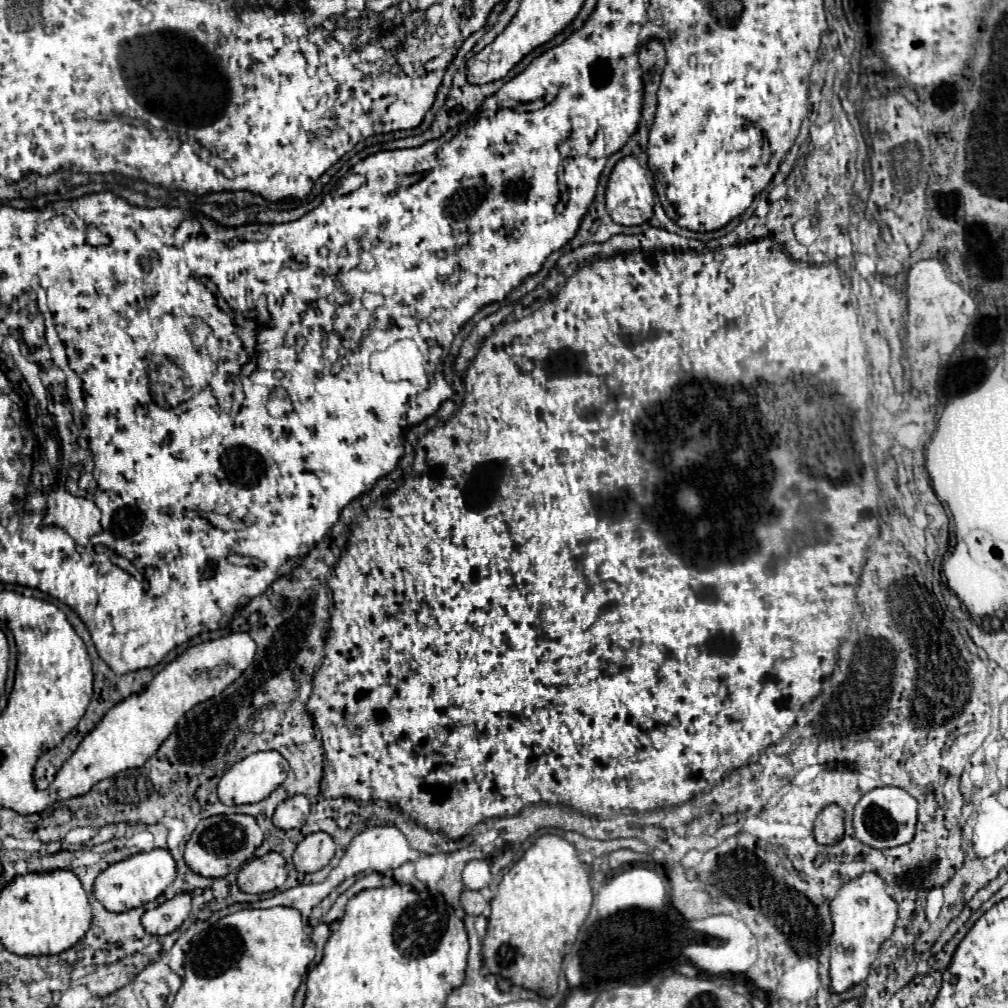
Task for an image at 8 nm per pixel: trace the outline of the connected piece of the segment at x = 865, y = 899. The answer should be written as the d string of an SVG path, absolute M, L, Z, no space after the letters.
M864 873L844 883L838 895L830 901L834 931L830 937L830 979L832 991L842 993L868 977L880 945L892 935L898 917L896 901L886 893L886 883L876 873Z

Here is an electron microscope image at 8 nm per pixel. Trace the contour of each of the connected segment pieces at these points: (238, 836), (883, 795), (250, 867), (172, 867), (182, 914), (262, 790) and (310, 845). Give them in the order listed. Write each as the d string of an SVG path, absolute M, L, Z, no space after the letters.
M214 815L198 823L190 841L186 843L184 859L186 865L204 877L224 877L230 871L238 869L242 863L254 857L254 851L262 845L264 833L258 827L256 819L250 815Z
M880 787L872 789L870 793L862 795L862 799L854 807L854 831L856 839L860 839L864 845L870 845L874 849L886 849L886 847L898 847L908 843L914 837L916 827L916 799L908 795L900 787Z
M266 853L260 859L246 863L238 873L238 887L244 893L266 893L284 885L286 861L280 853Z
M152 849L150 853L136 853L124 861L118 861L106 867L94 881L94 897L114 913L122 913L134 907L140 907L148 901L154 901L158 895L172 885L176 877L176 861L168 849Z
M180 893L160 903L158 907L148 909L142 915L142 925L152 935L160 937L168 935L184 923L184 919L190 915L190 907L192 907L192 897L188 893Z
M258 751L248 755L246 759L234 763L218 783L218 795L224 805L242 805L242 803L258 803L266 799L288 775L288 761L278 751Z
M322 831L310 833L298 843L294 851L294 867L300 873L314 873L330 863L330 859L334 857L334 851L336 851L336 845L328 833L322 833Z

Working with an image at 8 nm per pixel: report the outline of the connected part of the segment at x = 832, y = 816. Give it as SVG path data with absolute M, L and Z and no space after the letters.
M836 805L824 807L814 823L814 837L820 845L832 845L838 843L844 835L844 811Z

